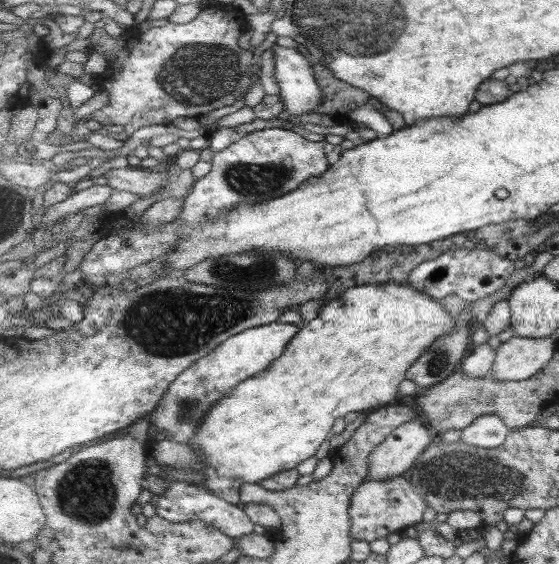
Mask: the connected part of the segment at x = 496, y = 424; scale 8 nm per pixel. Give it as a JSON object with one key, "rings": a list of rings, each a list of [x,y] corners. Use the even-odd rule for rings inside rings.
{"rings":[[[483,415],[463,430],[462,440],[478,447],[502,447],[513,432],[502,416]]]}

